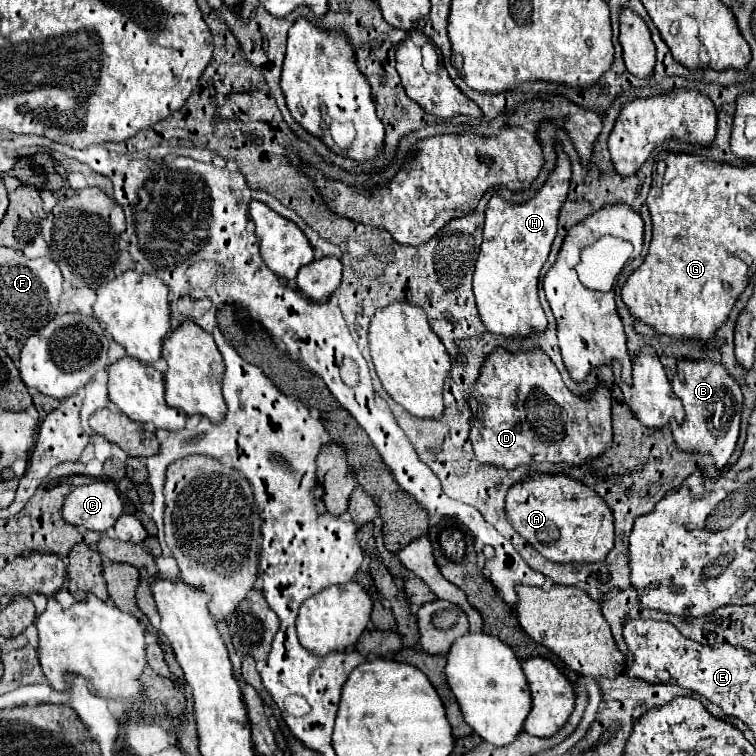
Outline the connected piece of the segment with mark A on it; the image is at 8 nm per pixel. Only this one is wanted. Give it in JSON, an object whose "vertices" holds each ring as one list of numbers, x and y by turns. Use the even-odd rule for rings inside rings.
{"vertices":[[530,473,530,479,516,483,506,495,506,519,518,535,522,535,542,557,554,563,598,563,602,561,614,545,614,525,612,513,606,503,584,483,548,473]]}

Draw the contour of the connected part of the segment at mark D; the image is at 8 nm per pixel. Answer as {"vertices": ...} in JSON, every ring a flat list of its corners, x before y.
{"vertices":[[496,349,494,353,490,353,488,361,482,365,480,369,480,377,478,381,472,385,470,389,470,397,468,397,468,403,470,403,470,409,476,417,476,413,482,413,482,423,478,425,472,425,470,429,470,437,476,437,474,439,474,453,478,457,480,463,484,465,494,465,494,467,500,467,500,469,506,469,506,471,512,471,516,467,522,467,522,465,530,465,530,463,558,463,558,465,574,465,574,467,580,467,584,463,588,463,590,459,598,459,606,453,606,449,612,445,612,427,610,427,610,391,606,387,598,387,588,399,580,399,576,395,572,395,566,385,562,383,562,377,556,369,556,365,550,361,550,357,542,351,532,351,532,353,508,353,504,349]]}

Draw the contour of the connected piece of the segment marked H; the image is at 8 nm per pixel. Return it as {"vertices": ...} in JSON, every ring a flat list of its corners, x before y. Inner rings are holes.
{"vertices":[[558,149,558,165,544,187,526,203,506,203,492,197,486,207,484,241,474,271,474,295,482,325,492,335,530,339,546,329,546,315,538,301,538,279,556,237,556,217,568,193,570,161]]}

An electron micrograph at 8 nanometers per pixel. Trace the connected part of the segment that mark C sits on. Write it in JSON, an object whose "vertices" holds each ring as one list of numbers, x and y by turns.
{"vertices":[[92,481,70,491,62,507,64,519,90,531,106,531,122,513,122,501,116,489,106,481]]}

